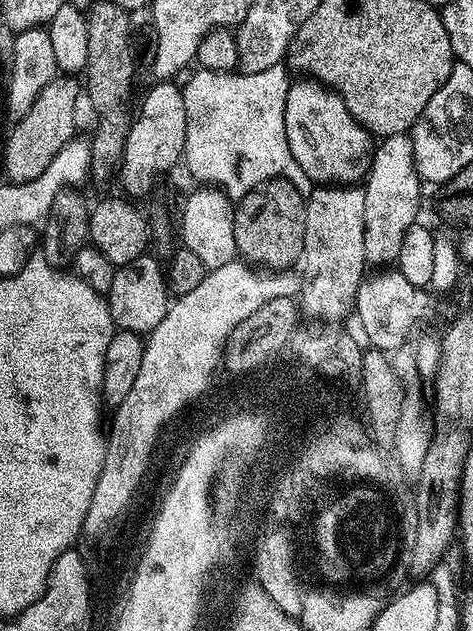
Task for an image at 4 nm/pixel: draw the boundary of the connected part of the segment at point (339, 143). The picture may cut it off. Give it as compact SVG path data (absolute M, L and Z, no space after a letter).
M300 77L286 95L285 133L293 159L316 185L354 185L369 173L373 136L346 109L342 97L311 77Z

